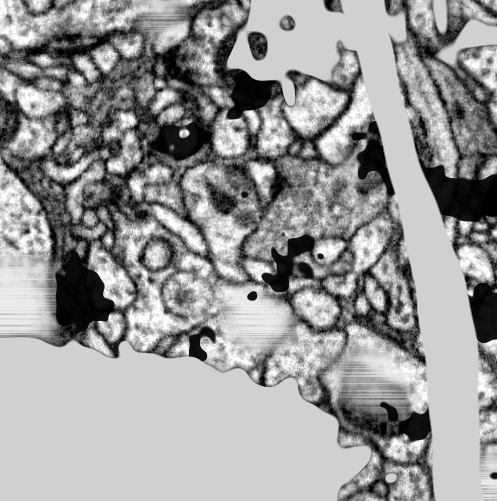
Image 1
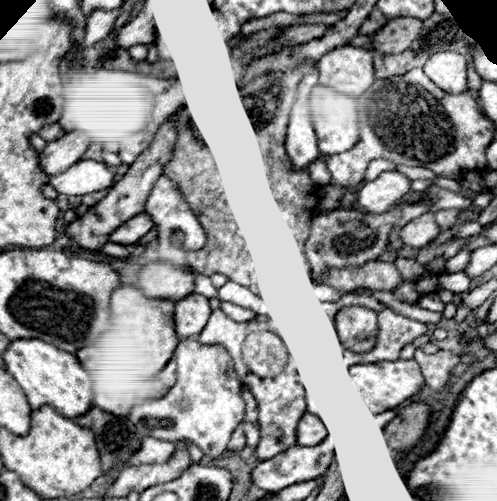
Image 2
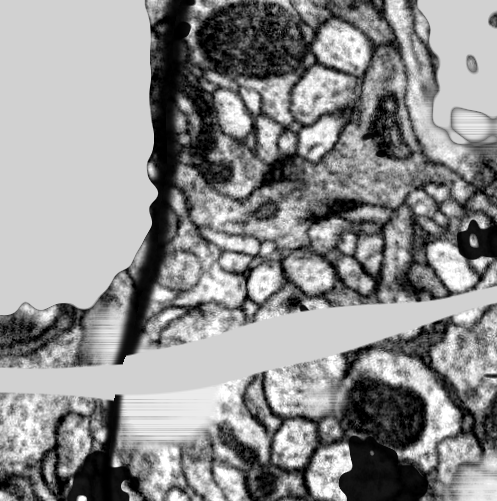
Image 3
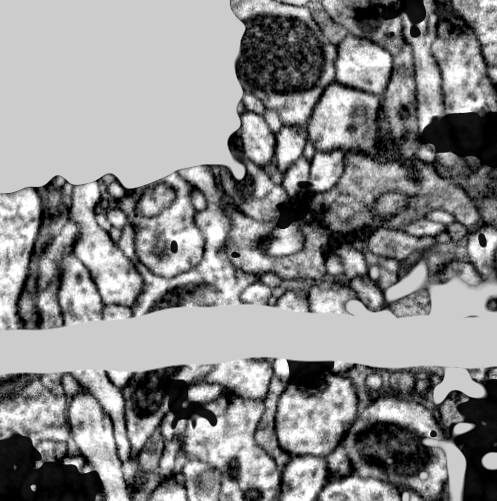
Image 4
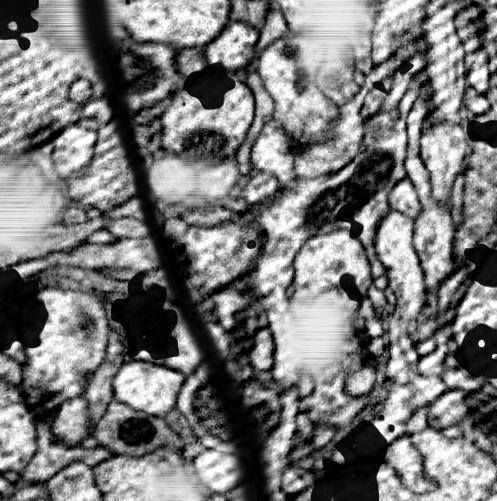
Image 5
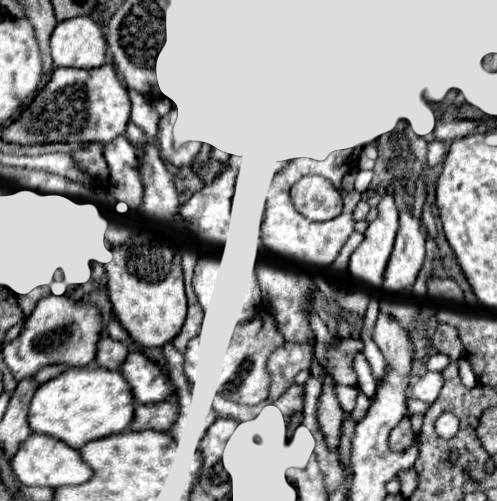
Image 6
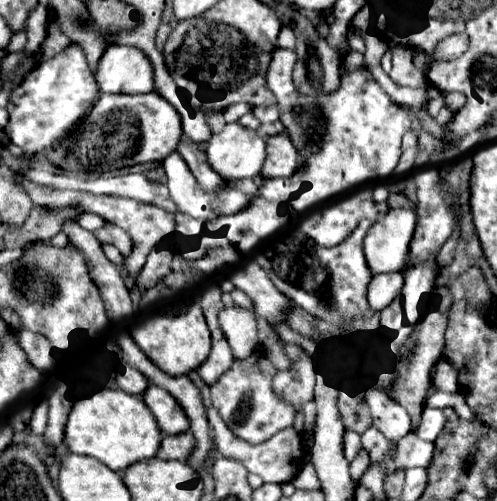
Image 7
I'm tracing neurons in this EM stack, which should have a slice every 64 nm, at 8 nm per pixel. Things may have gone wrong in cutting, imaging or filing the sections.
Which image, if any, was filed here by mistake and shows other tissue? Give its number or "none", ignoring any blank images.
none

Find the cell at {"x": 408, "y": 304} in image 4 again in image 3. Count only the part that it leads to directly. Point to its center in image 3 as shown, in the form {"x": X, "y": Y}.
{"x": 421, "y": 277}

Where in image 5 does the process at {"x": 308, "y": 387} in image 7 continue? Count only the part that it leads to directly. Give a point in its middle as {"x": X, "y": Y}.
{"x": 334, "y": 80}

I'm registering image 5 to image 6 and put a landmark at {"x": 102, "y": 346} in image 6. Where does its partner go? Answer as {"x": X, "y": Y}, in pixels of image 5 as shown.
{"x": 172, "y": 67}

